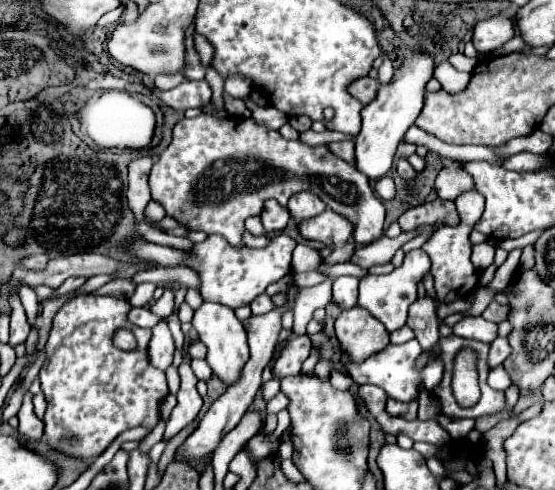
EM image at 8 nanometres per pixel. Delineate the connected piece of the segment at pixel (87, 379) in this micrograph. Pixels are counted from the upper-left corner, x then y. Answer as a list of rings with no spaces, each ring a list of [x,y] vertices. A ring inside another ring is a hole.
[[[79,295],[69,303],[65,303],[55,315],[53,329],[45,345],[47,361],[43,363],[39,373],[41,389],[47,399],[47,411],[43,417],[45,437],[53,449],[73,457],[91,459],[101,455],[113,443],[113,439],[123,431],[139,425],[153,429],[157,425],[159,405],[163,397],[169,393],[167,381],[165,381],[165,373],[159,369],[153,369],[147,359],[147,343],[151,339],[151,329],[141,329],[129,323],[127,319],[129,311],[131,311],[131,303],[127,299]],[[119,327],[129,327],[135,333],[137,337],[135,351],[121,351],[113,347],[113,333]]]

